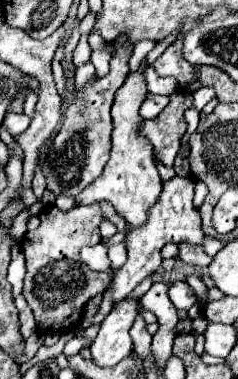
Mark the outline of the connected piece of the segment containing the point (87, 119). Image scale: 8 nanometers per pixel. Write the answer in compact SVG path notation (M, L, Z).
M126 43L124 49L120 49L112 61L110 61L110 73L102 79L96 79L92 85L86 85L82 95L76 95L74 101L68 105L64 113L64 123L54 137L52 149L48 151L48 159L42 165L48 189L58 195L72 195L76 197L88 183L92 183L104 169L108 155L110 155L110 133L112 133L112 119L110 119L110 107L114 101L116 89L124 83L128 75L128 59L132 53L132 43Z

